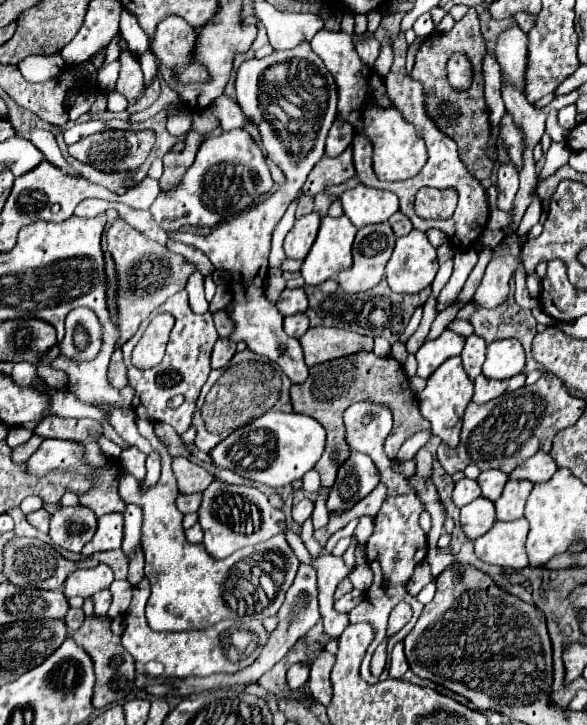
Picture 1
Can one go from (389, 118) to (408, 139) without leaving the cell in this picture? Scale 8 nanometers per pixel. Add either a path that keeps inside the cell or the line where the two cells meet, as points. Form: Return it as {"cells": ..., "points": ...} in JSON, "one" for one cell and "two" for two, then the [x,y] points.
{"cells":"one","points":[[398,125]]}

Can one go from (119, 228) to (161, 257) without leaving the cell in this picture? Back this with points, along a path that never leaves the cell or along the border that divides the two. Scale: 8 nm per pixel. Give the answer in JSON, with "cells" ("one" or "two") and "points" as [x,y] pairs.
{"cells":"one","points":[[141,244]]}

